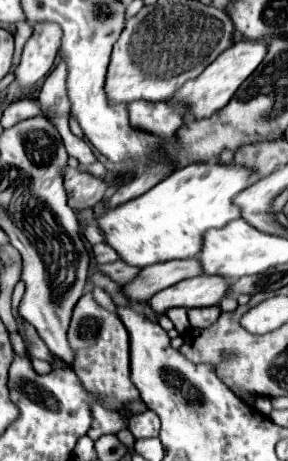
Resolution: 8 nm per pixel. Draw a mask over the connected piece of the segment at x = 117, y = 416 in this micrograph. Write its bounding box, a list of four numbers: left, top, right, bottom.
[86,404,128,440]

